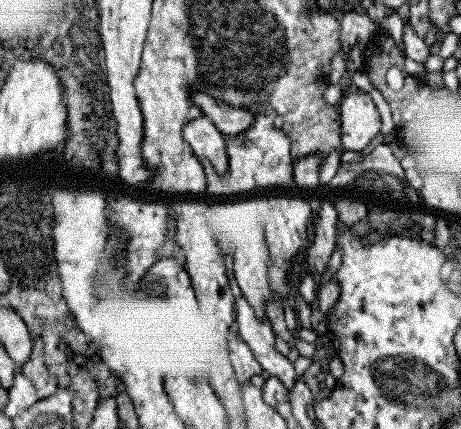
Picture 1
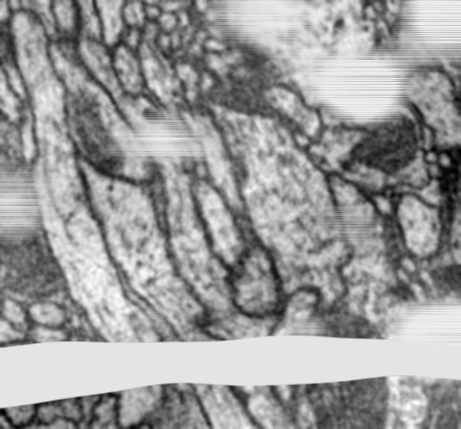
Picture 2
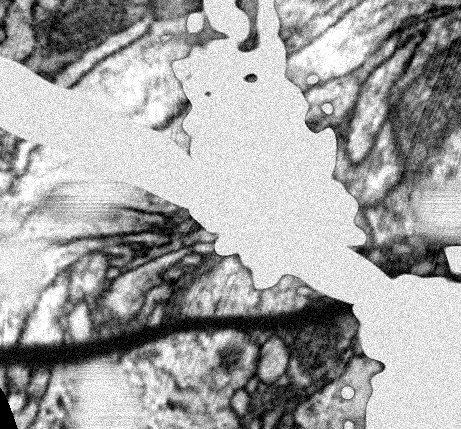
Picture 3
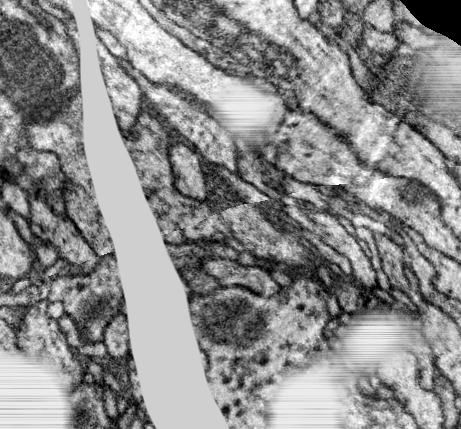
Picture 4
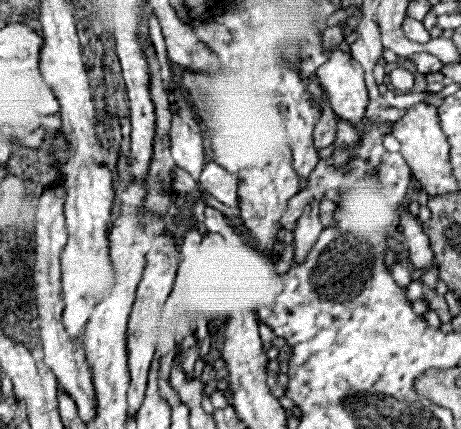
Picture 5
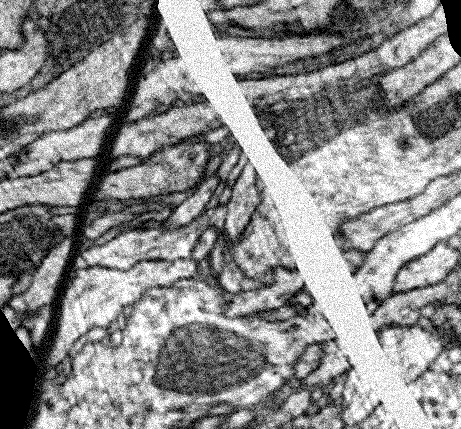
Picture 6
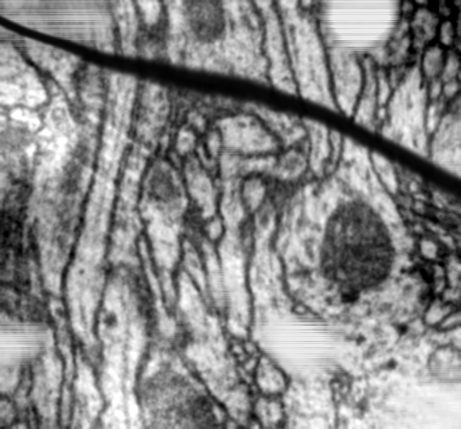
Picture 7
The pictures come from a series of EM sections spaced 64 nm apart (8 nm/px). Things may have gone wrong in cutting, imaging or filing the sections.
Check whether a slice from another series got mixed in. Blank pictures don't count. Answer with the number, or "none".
none

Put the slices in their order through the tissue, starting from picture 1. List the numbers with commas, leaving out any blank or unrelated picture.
1, 2, 3, 4, 5, 6, 7

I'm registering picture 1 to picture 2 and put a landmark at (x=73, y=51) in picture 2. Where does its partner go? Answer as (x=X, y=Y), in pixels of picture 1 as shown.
(x=198, y=387)

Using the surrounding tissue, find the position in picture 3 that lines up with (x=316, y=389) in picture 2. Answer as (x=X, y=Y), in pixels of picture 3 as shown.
(x=400, y=101)

